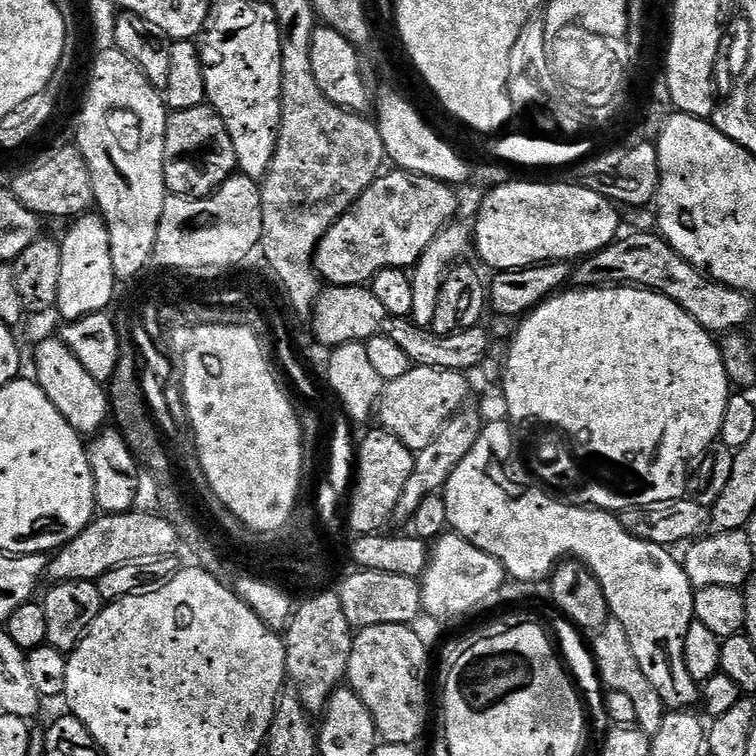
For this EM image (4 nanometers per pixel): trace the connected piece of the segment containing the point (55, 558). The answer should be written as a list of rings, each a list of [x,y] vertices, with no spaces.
[[[155,511],[114,512],[100,514],[91,524],[78,534],[69,544],[62,545],[49,559],[46,576],[52,584],[61,584],[71,580],[99,580],[106,570],[114,570],[114,566],[138,564],[158,560],[162,556],[173,555],[178,548],[175,528],[168,519]]]

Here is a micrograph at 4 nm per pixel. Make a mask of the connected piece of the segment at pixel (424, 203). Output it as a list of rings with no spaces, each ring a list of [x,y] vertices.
[[[403,170],[385,171],[354,202],[352,209],[330,226],[330,230],[316,245],[314,267],[321,279],[329,285],[367,285],[382,270],[387,268],[411,269],[422,258],[422,254],[434,242],[436,235],[447,224],[453,223],[456,212],[457,189],[441,180],[419,176]]]

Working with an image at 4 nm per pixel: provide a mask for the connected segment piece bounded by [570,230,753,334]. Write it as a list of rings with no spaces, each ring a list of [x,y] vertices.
[[[632,230],[627,234],[628,237],[617,238],[602,251],[581,259],[571,273],[571,283],[577,288],[645,288],[670,298],[670,302],[678,302],[707,332],[732,334],[743,329],[740,327],[752,316],[753,297],[749,293],[720,284],[707,272],[686,262],[655,231]]]

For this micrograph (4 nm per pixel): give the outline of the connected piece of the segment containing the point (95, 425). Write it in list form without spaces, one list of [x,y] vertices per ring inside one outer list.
[[[61,337],[46,338],[37,346],[34,368],[36,383],[76,432],[82,436],[92,436],[105,427],[111,411],[107,389],[82,366]]]

